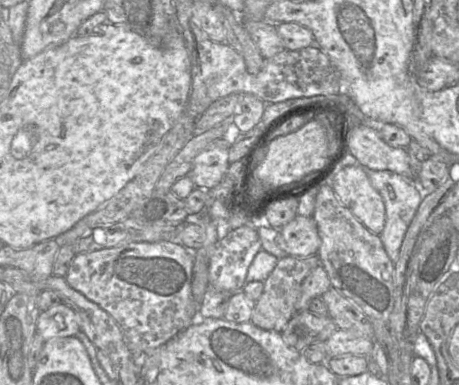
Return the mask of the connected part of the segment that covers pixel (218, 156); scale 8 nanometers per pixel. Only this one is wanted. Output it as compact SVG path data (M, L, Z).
M223 138L217 139L194 158L188 176L195 187L210 190L220 183L230 165L228 154L231 145Z

